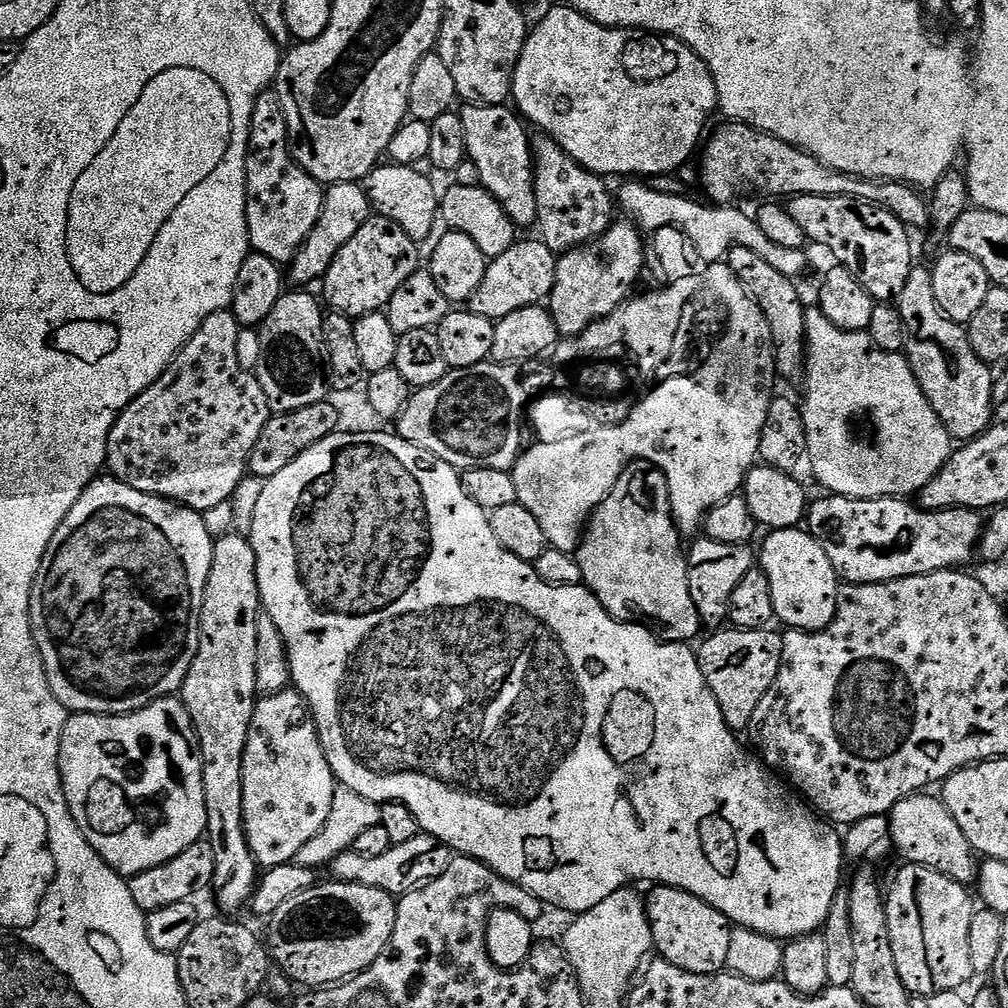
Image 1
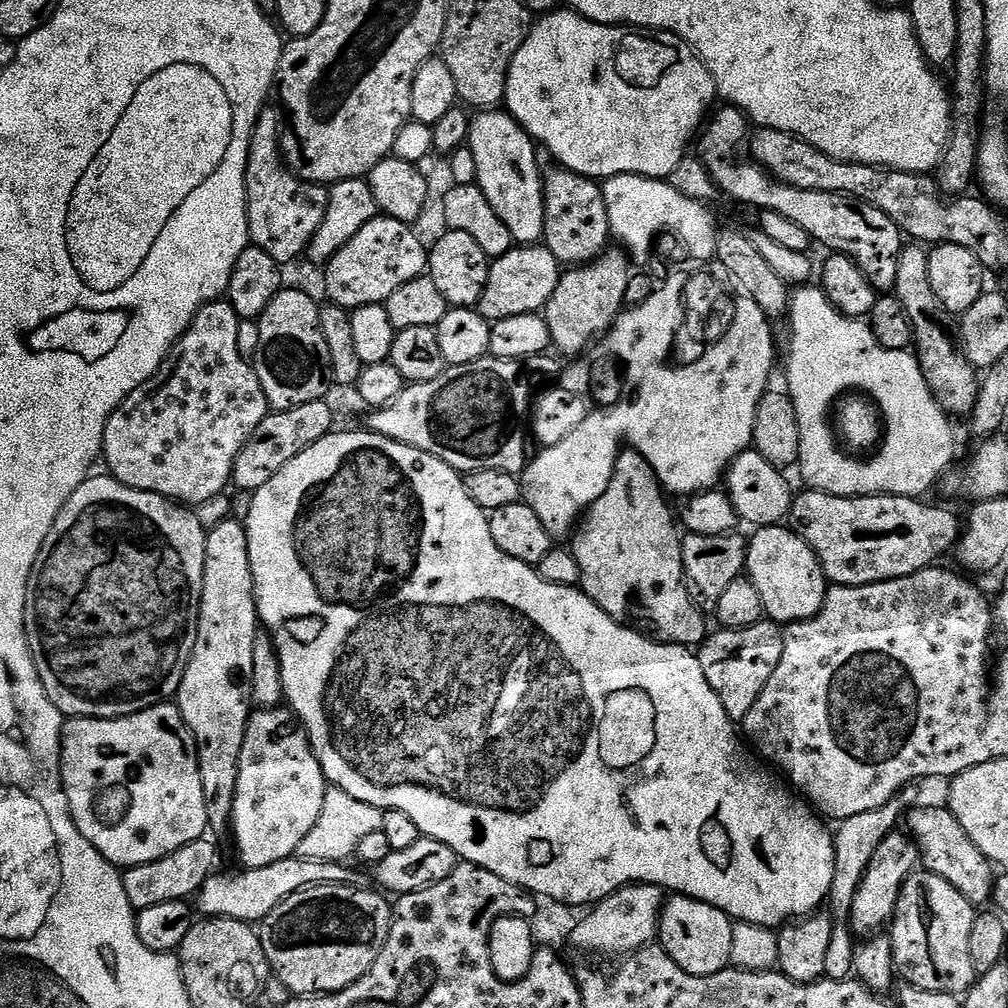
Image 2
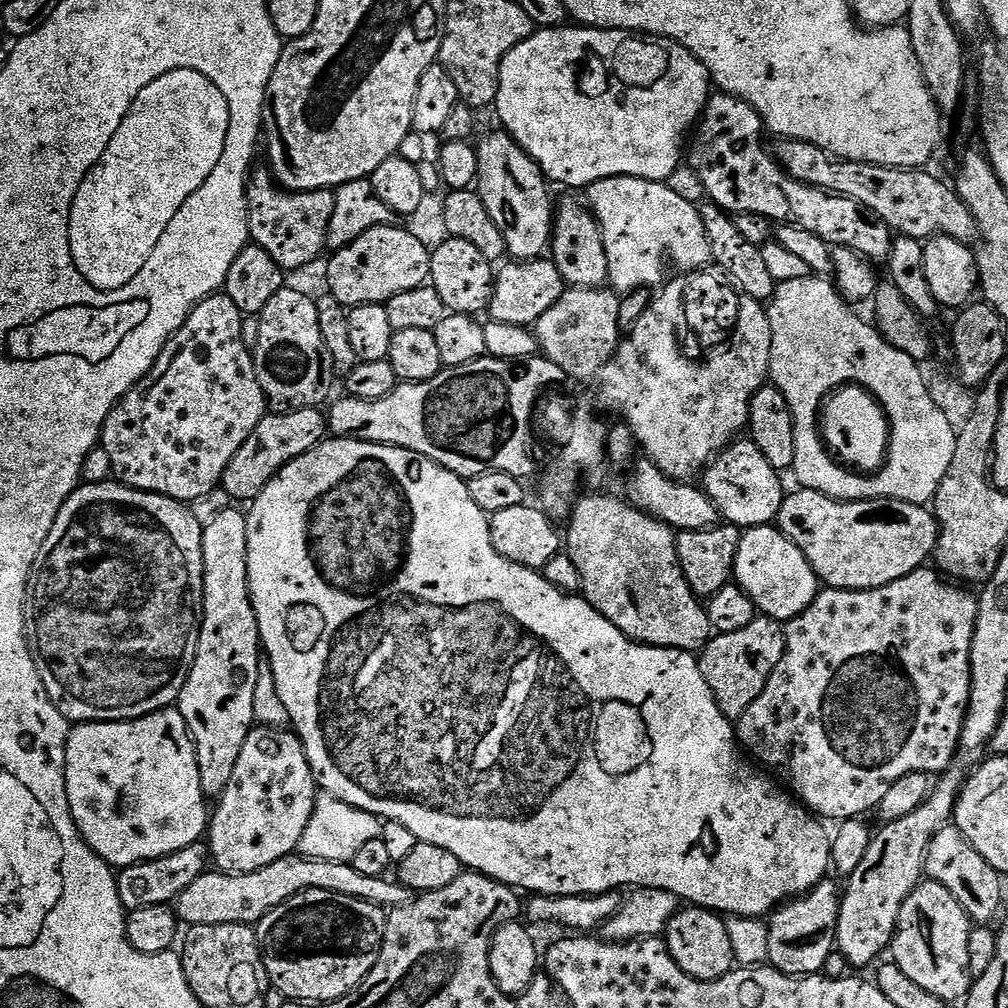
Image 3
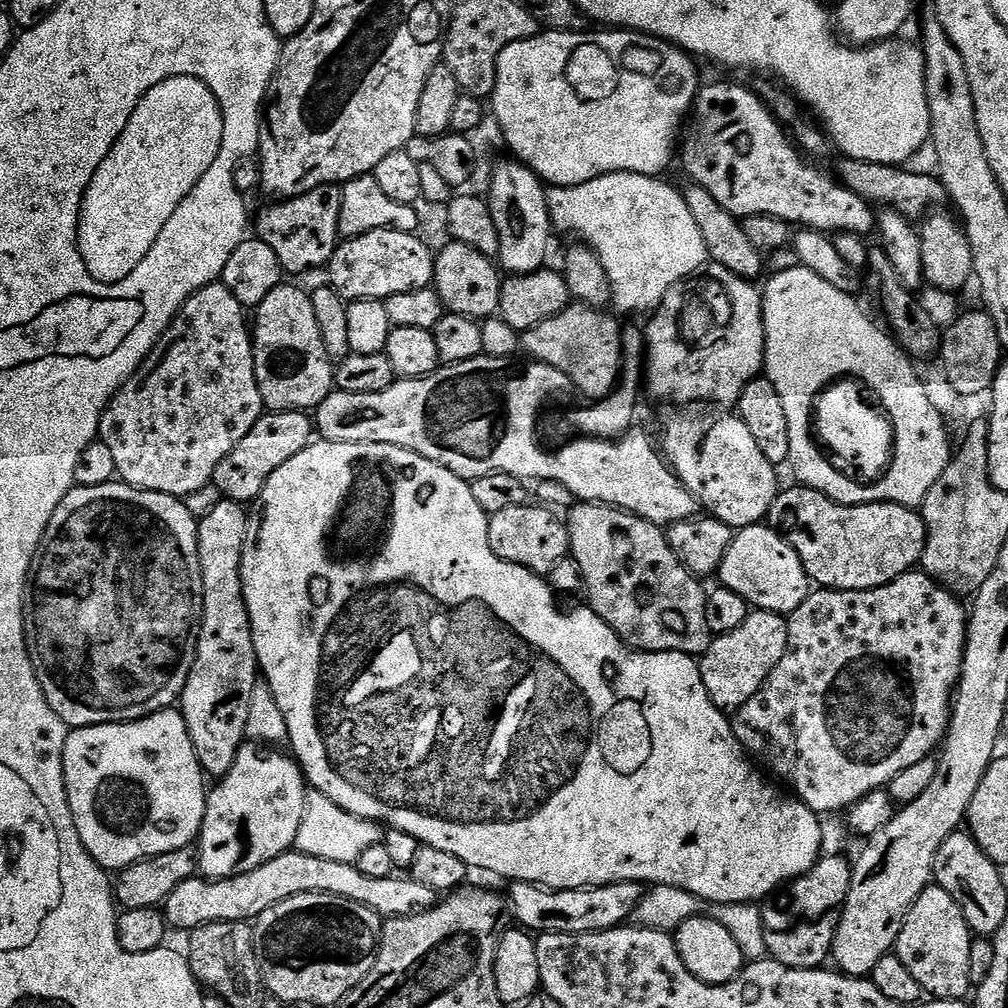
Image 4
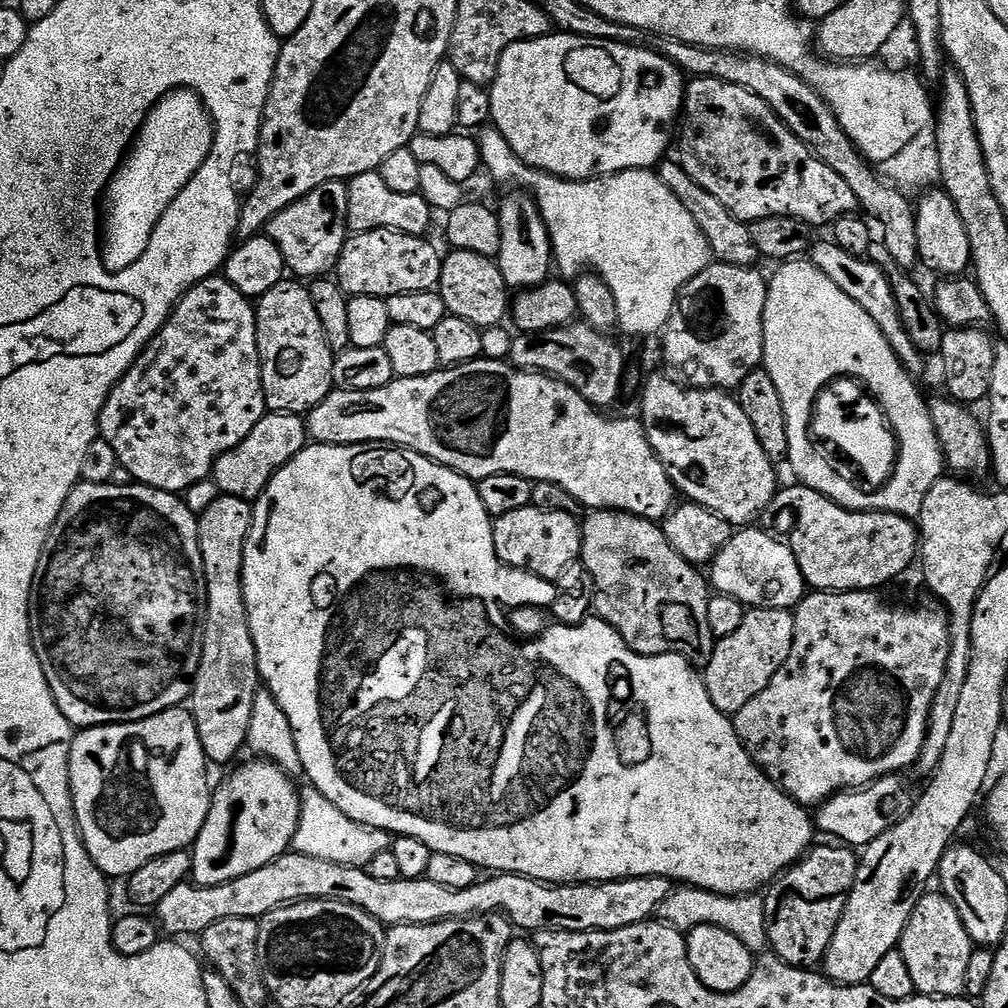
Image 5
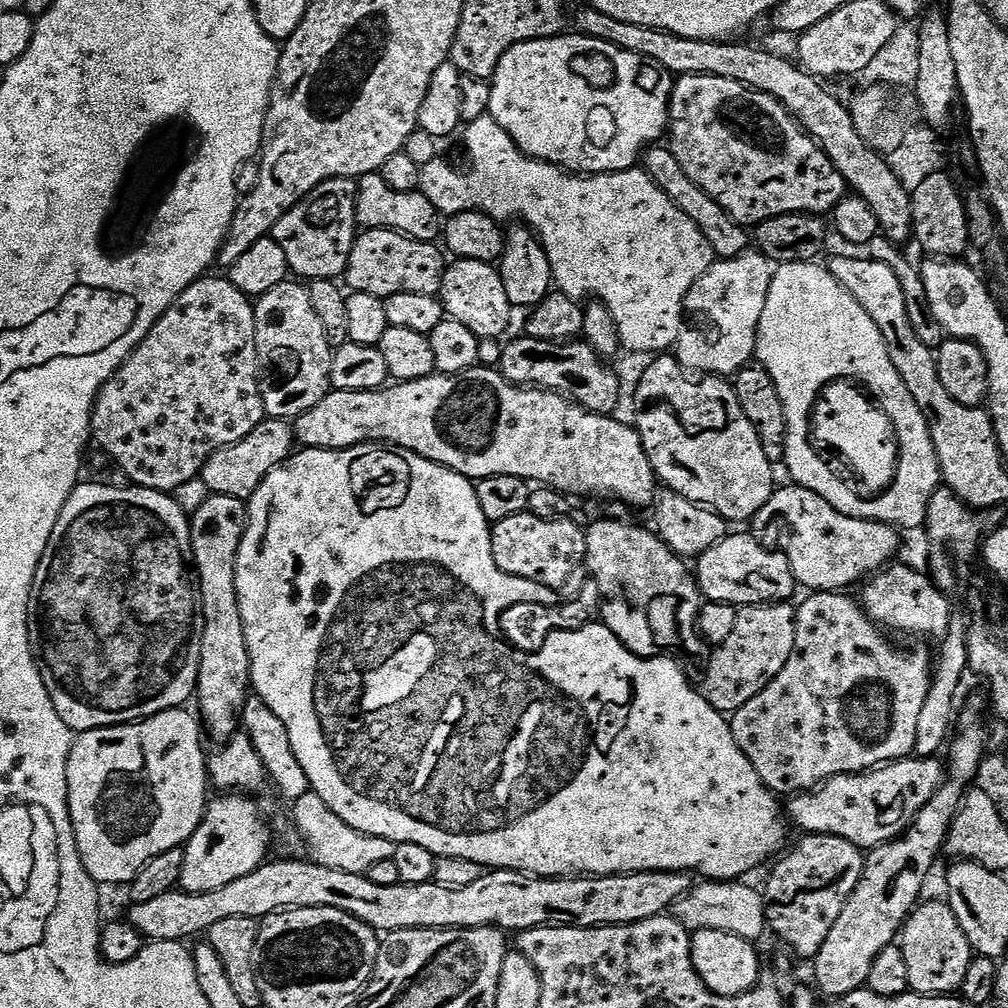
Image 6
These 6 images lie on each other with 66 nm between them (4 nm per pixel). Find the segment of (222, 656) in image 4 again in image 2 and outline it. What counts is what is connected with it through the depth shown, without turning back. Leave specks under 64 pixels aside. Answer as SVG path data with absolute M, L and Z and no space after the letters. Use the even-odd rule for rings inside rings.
M229 518L207 529L207 533L198 638L174 703L196 740L208 827L213 833L227 833L234 790L238 786L242 742L246 738L248 717L254 711L252 685L257 679L258 613L247 527L239 519Z

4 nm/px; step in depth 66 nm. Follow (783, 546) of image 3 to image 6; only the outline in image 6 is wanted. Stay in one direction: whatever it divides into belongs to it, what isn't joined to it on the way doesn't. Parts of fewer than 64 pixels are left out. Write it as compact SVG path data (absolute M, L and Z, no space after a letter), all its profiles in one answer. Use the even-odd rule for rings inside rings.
M730 534L718 546L710 546L694 564L696 583L705 601L726 602L737 606L778 604L791 601L798 592L794 570L783 552L763 548L752 536Z

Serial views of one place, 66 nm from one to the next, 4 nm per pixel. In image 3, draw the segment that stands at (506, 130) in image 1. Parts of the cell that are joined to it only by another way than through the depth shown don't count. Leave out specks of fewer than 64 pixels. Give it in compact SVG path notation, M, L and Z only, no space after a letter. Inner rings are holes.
M503 130L492 132L489 136L481 135L480 144L475 145L478 154L478 191L482 202L486 206L486 211L490 213L490 218L494 218L494 226L502 230L504 247L507 255L512 260L539 260L549 251L550 241L552 238L552 221L554 219L554 200L548 197L549 181L546 179L544 171L534 163L518 146L514 137L509 136Z

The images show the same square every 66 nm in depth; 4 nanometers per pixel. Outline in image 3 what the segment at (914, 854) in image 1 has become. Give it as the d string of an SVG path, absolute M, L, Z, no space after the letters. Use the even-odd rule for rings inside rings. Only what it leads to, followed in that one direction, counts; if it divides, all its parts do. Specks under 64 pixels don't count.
M949 826L935 836L932 845L928 847L924 871L927 879L946 886L946 890L958 898L968 919L977 925L991 925L1001 915L1000 903L1004 900L1004 888L1000 885L1002 877L994 870L994 866L990 866L990 862L986 862L986 858L982 858L982 854L978 854L978 850L974 850L974 846L970 846L962 830Z

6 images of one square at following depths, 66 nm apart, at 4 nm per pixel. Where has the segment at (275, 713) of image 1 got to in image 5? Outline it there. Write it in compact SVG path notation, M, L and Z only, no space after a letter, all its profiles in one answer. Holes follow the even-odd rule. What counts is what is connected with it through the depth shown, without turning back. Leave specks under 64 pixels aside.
M252 758L212 794L210 814L198 834L192 853L191 883L198 887L222 886L242 874L262 870L293 847L300 818L300 792L268 760Z

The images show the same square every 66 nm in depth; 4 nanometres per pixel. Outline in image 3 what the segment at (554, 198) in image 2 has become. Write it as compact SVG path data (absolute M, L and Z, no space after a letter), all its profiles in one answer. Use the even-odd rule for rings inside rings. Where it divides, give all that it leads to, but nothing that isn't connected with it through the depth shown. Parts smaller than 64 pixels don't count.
M564 194L554 208L550 259L558 266L565 285L573 288L598 288L609 283L606 246L600 233L600 224L591 207L579 195Z

